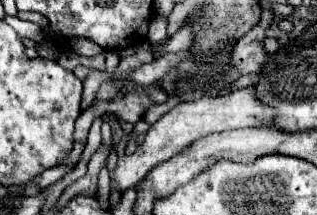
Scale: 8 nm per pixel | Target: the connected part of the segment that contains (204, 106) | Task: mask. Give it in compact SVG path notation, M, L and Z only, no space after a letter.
M253 86L235 90L221 98L201 98L195 102L181 102L151 126L151 130L145 134L145 142L137 146L133 154L119 158L113 176L123 192L127 188L137 186L147 176L147 170L159 166L159 162L165 162L167 158L171 158L171 154L179 154L183 146L191 146L191 142L197 142L199 138L203 138L203 134L215 134L235 128L253 128L261 126L263 122L271 122L271 118L275 118L275 112L271 112L271 106L263 106L259 98L255 98Z

